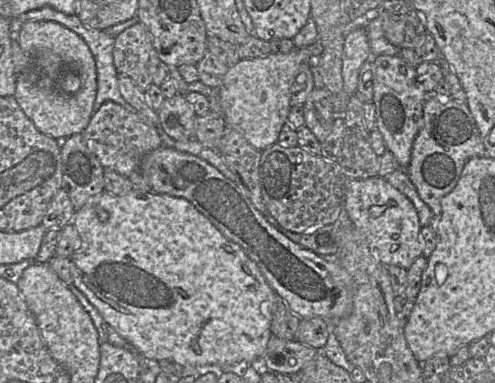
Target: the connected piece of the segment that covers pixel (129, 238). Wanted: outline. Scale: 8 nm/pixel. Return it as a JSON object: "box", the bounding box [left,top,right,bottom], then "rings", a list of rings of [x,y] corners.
{"box":[70,190,276,367],"rings":[[[132,190],[124,195],[114,196],[106,191],[92,196],[85,205],[74,213],[73,223],[80,237],[80,246],[70,257],[72,261],[73,285],[81,291],[98,310],[102,318],[140,356],[158,362],[173,362],[180,365],[216,365],[229,367],[246,361],[253,363],[261,358],[266,350],[271,332],[271,307],[276,292],[263,277],[258,266],[236,243],[228,240],[212,222],[199,212],[188,200],[167,194]]]}

